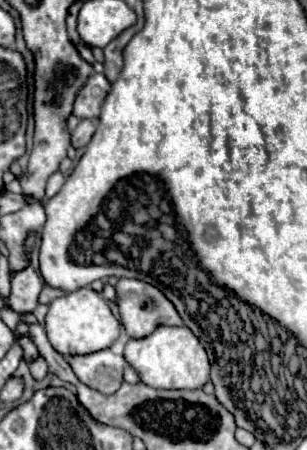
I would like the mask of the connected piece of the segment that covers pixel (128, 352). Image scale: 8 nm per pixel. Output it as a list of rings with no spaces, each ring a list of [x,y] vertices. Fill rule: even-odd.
[[[158,326],[150,336],[140,340],[128,340],[124,356],[130,366],[134,366],[142,382],[150,388],[164,390],[192,390],[202,388],[210,380],[210,362],[204,346],[186,326]]]

